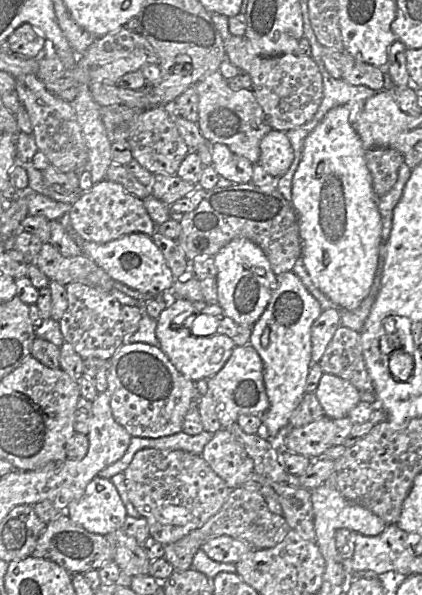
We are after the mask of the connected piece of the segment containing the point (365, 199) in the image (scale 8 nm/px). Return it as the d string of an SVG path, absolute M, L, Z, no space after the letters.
M336 106L330 109L320 123L306 137L299 165L292 181L291 204L297 214L299 234L301 238L301 259L314 285L324 293L339 309L354 310L369 295L379 264L379 249L381 244L381 217L378 210L378 196L372 186L371 174L366 164L366 149L349 120L348 106Z

